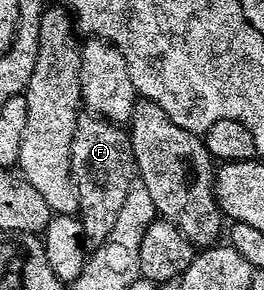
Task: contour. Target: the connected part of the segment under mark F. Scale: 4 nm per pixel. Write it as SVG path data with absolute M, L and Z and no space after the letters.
M83 116L73 132L71 149L71 183L79 197L77 217L83 229L83 240L94 248L109 236L117 211L129 192L129 184L136 177L134 156L131 155L128 131L122 125L98 116Z

